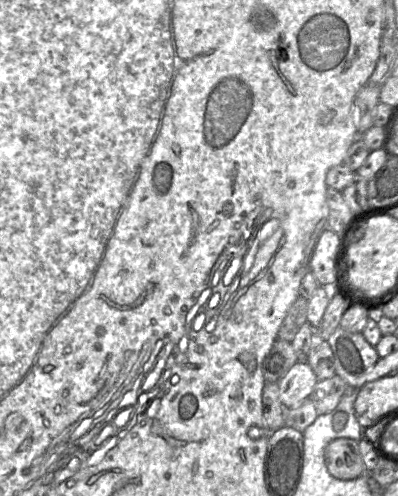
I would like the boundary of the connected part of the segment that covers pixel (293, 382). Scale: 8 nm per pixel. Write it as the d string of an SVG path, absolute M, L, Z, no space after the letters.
M298 361L277 382L279 400L284 409L298 407L309 398L318 379L306 361Z

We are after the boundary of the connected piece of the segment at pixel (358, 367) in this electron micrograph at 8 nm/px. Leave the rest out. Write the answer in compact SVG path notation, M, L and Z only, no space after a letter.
M340 326L325 339L329 343L334 355L336 375L340 376L349 388L360 388L366 383L365 376L380 358L375 346L365 339L362 332L350 332Z

